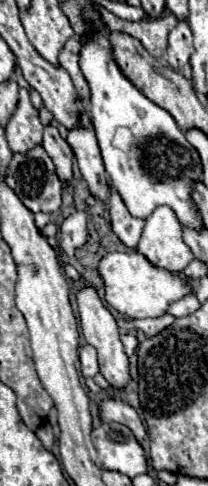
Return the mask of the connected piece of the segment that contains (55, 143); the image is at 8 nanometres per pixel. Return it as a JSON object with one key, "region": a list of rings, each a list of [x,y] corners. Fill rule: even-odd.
{"region":[[[46,127],[44,129],[44,143],[42,147],[46,149],[46,153],[50,155],[50,159],[56,165],[56,175],[60,177],[62,185],[66,187],[72,179],[72,165],[74,165],[74,153],[72,147],[68,145],[66,139],[60,137],[56,127]]]}

